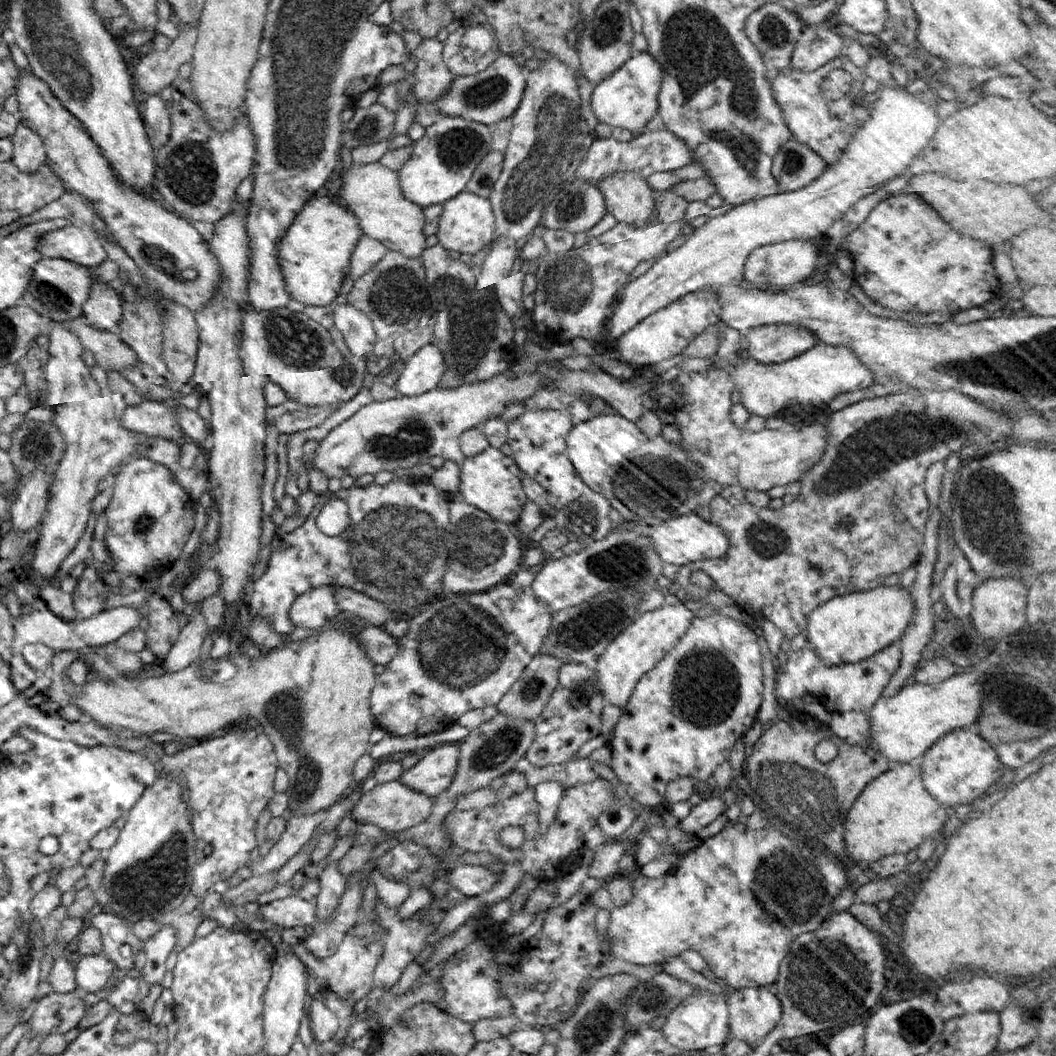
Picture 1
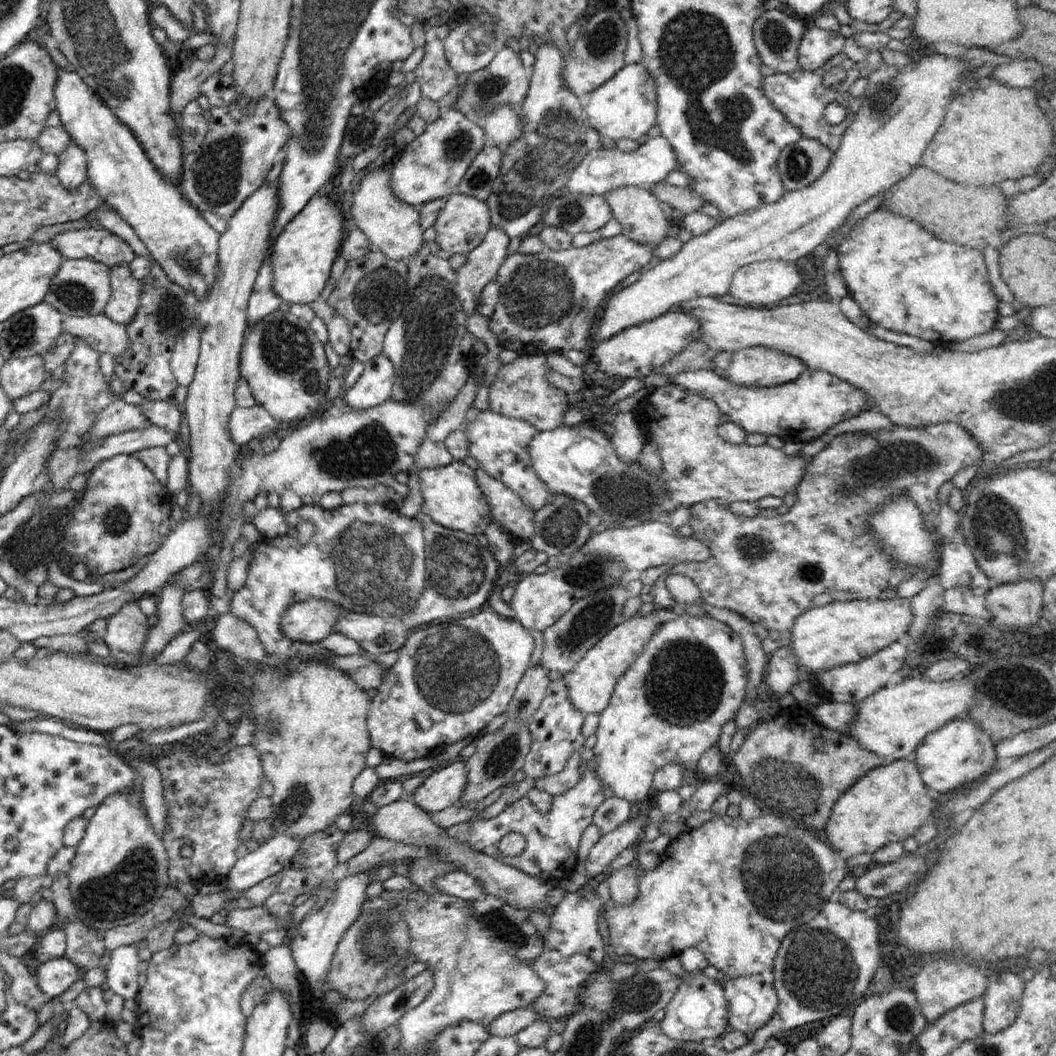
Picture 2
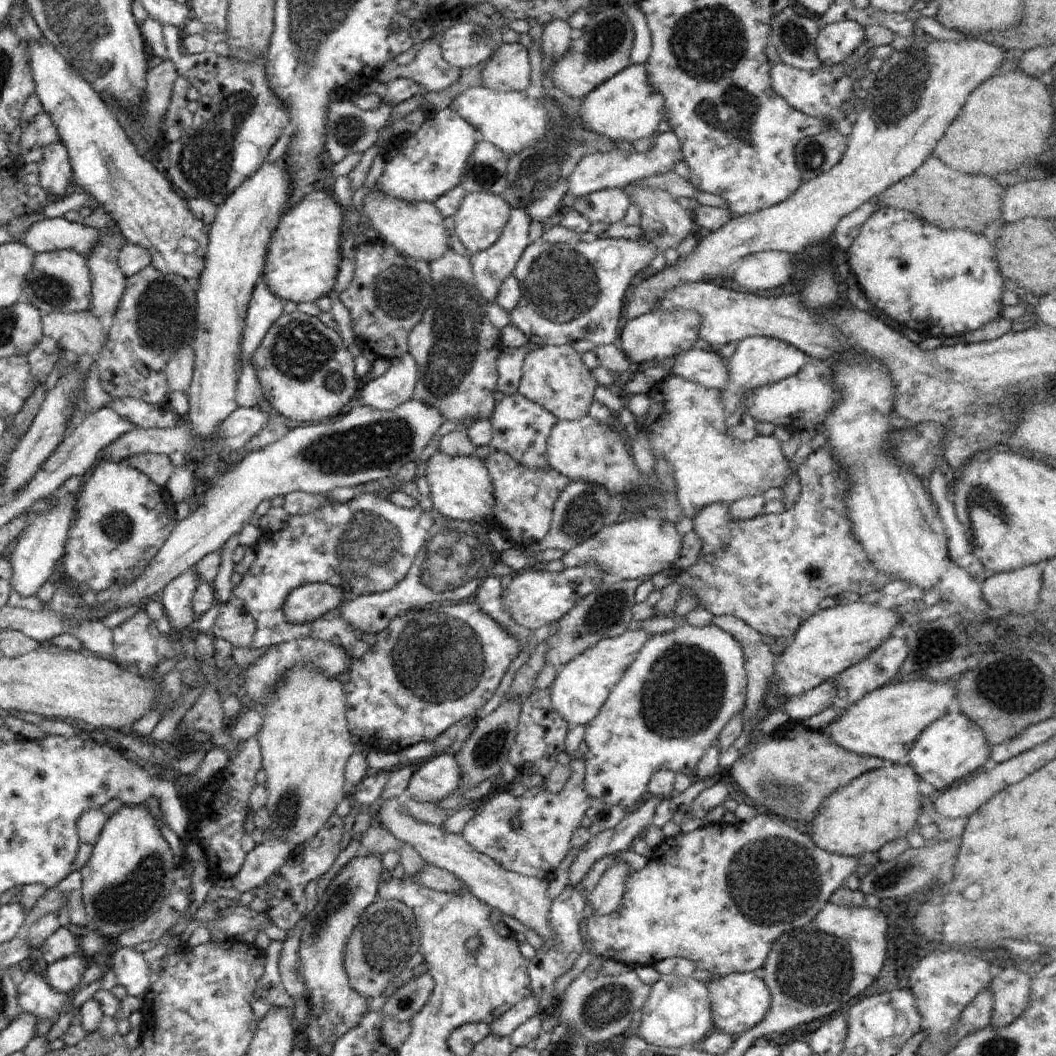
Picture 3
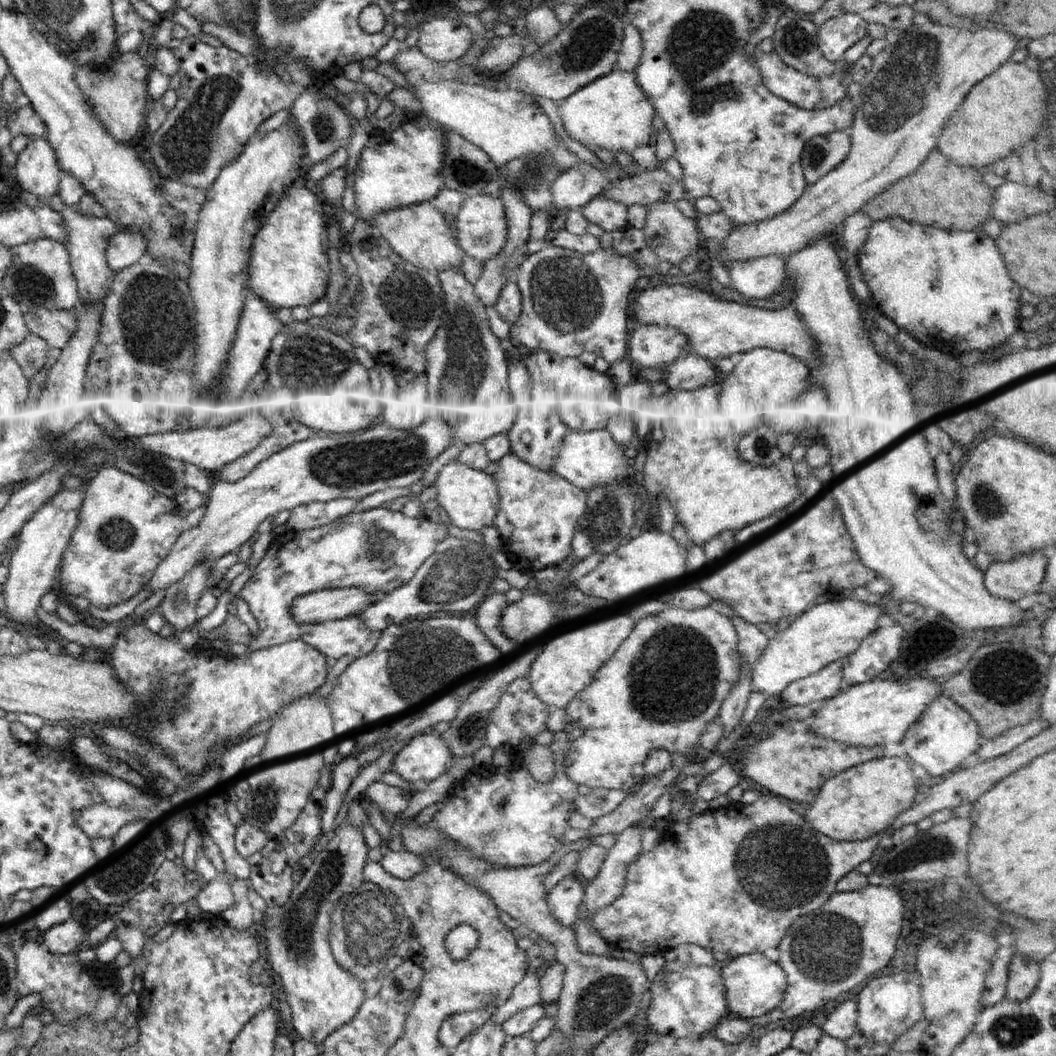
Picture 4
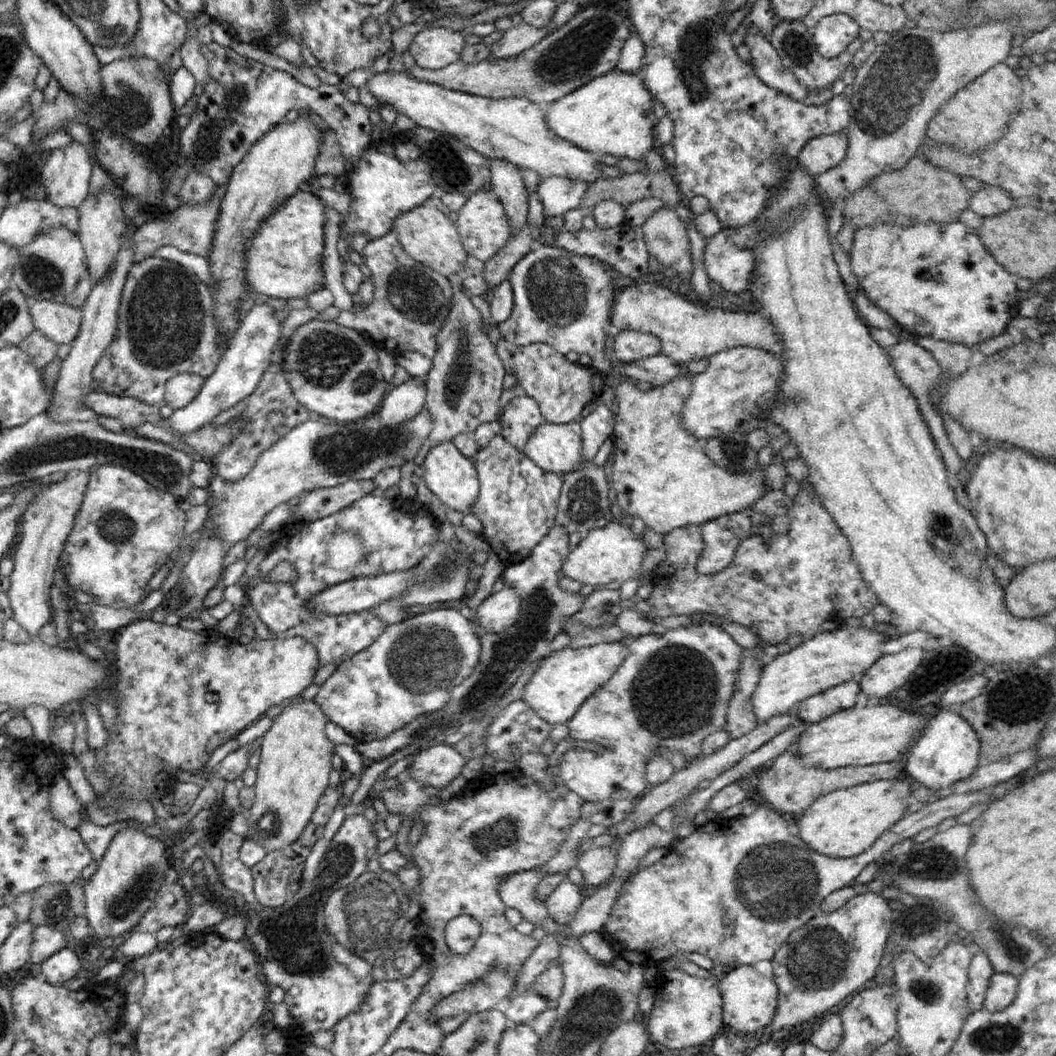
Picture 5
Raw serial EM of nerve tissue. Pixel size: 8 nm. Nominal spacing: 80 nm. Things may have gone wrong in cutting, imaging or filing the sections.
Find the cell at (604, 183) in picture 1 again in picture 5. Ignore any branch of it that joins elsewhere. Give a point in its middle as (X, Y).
(666, 238)

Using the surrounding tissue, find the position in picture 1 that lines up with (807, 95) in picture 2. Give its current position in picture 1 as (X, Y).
(806, 95)

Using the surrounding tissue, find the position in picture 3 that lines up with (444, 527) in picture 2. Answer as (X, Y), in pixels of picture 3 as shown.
(451, 515)

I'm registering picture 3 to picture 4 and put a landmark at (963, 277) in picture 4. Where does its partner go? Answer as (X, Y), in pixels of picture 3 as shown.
(955, 269)

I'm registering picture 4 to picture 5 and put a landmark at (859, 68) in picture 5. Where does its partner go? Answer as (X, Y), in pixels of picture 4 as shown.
(866, 65)

